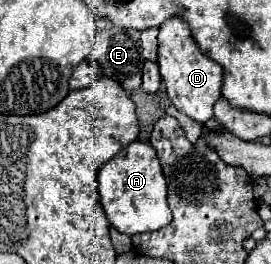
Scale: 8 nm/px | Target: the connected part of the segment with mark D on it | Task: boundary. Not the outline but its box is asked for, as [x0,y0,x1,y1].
[157,16,223,122]

